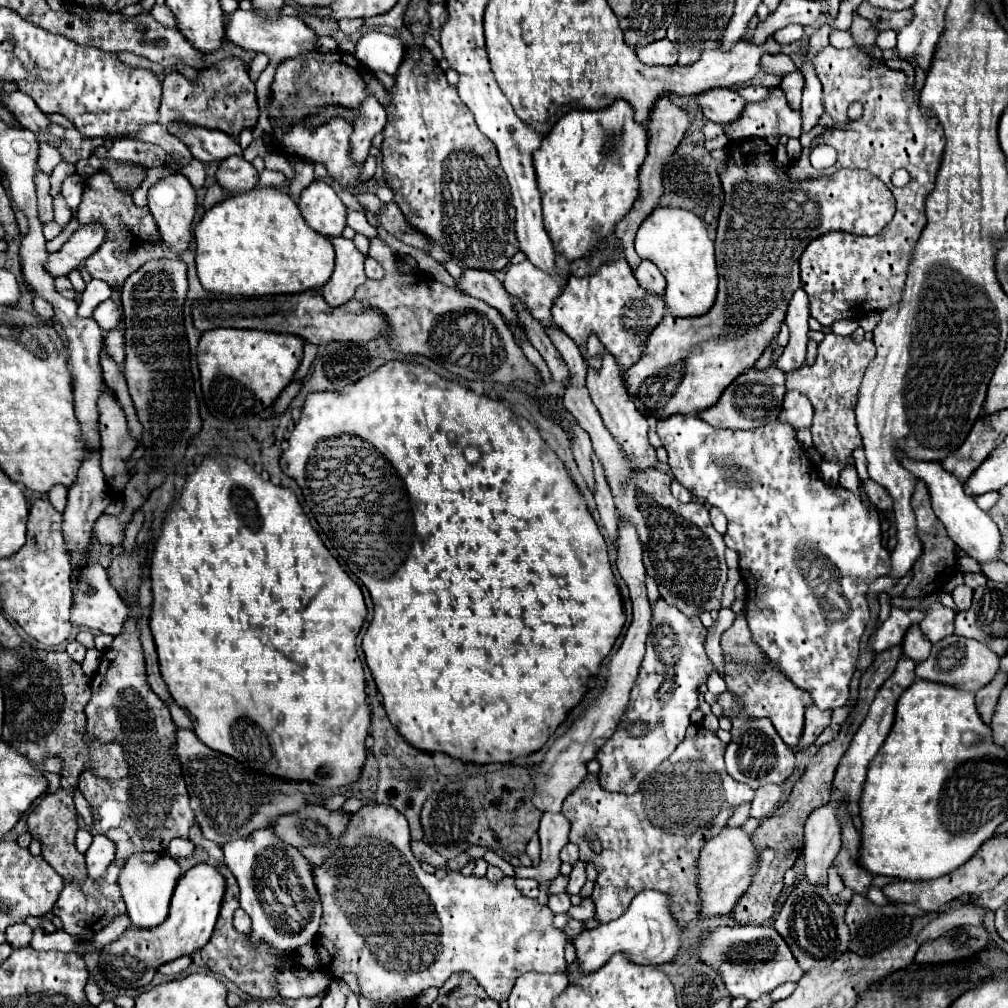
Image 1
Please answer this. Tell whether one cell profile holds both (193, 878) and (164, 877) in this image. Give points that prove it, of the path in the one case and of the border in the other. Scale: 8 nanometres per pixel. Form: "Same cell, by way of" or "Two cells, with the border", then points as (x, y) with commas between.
Two cells, with the border (131, 926), (137, 927), (139, 930), (153, 930), (154, 927), (159, 927), (166, 921), (174, 889), (184, 870)

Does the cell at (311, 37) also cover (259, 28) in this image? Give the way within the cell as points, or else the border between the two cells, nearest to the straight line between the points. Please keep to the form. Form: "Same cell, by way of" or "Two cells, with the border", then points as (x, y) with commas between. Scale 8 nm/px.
Same cell, by way of (284, 35)

